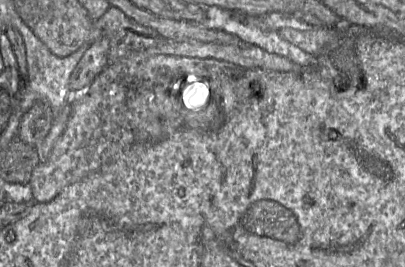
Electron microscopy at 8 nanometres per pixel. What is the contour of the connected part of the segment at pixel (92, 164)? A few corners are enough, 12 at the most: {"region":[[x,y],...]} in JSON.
{"region":[[159,41],[67,103],[32,171],[37,203],[139,142],[221,127],[287,57],[253,45]]}

